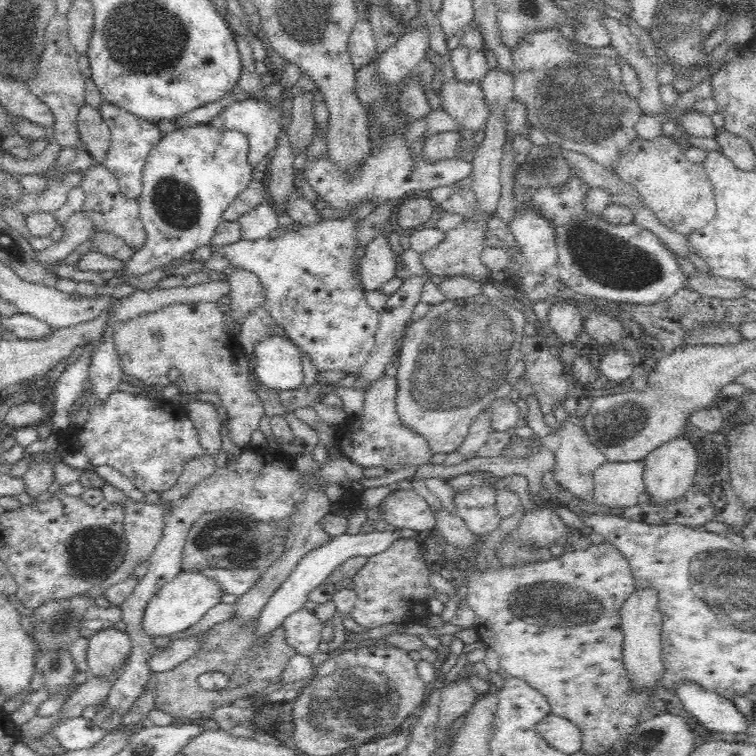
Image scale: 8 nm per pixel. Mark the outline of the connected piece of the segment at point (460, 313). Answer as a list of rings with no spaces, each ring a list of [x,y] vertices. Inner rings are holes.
[[[479,295],[442,302],[406,327],[395,362],[399,391],[396,412],[404,426],[427,440],[433,453],[447,454],[458,450],[476,416],[496,399],[495,386],[498,384],[494,384],[493,361],[504,363],[507,340],[521,341],[525,324],[522,312],[505,305],[502,300]]]

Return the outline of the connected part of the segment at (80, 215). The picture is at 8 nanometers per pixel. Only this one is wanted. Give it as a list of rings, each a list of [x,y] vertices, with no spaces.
[[[81,209],[78,212],[69,213],[63,220],[64,234],[58,242],[52,242],[48,248],[34,251],[33,259],[38,264],[48,265],[48,262],[64,260],[68,254],[72,254],[77,246],[88,241],[94,234],[94,226]]]

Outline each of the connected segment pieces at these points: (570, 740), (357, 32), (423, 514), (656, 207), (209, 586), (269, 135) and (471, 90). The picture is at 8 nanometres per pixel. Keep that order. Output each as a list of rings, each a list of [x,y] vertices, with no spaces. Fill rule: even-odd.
[[[547,714],[539,723],[536,723],[535,729],[539,732],[550,746],[564,754],[574,754],[581,750],[582,737],[580,729],[565,718]]]
[[[357,19],[352,34],[348,38],[348,53],[350,53],[350,60],[357,71],[374,60],[376,39],[374,39],[374,28],[370,21]]]
[[[412,489],[396,490],[380,502],[380,519],[385,524],[398,528],[415,530],[419,535],[426,535],[435,526],[434,512],[424,497]]]
[[[677,137],[636,138],[622,150],[613,172],[623,182],[631,184],[661,224],[688,237],[714,220],[717,208],[706,170],[702,163],[694,164],[686,158]]]
[[[199,570],[182,571],[168,581],[151,598],[147,607],[144,608],[142,628],[146,635],[154,637],[170,637],[176,633],[184,632],[188,627],[195,625],[198,620],[215,607],[222,603],[221,597],[225,594],[219,584],[202,574]]]
[[[241,98],[236,99],[236,103],[229,107],[224,108],[223,111],[218,113],[208,125],[212,125],[220,129],[236,130],[243,132],[249,140],[248,163],[253,168],[269,154],[271,150],[277,147],[277,138],[281,131],[281,120],[283,114],[281,114],[281,106],[276,100],[270,100],[270,98]]]
[[[448,79],[440,87],[443,109],[454,117],[462,130],[484,130],[489,108],[479,83]]]

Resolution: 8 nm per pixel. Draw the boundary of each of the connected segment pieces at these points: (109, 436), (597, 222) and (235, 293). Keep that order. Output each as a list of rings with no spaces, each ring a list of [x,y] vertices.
[[[114,391],[107,398],[107,401],[100,407],[95,403],[89,408],[87,421],[83,426],[74,427],[76,431],[68,436],[66,448],[74,452],[82,452],[86,455],[89,468],[98,466],[109,466],[126,476],[134,483],[136,489],[144,495],[152,492],[162,494],[170,490],[179,479],[182,469],[188,460],[200,456],[205,449],[200,445],[198,431],[195,424],[188,418],[187,411],[181,404],[167,402],[158,398],[150,399],[144,395],[120,391]]]
[[[572,176],[572,180],[569,180],[568,183],[564,183],[564,186],[558,186],[558,188],[538,188],[538,190],[525,190],[522,186],[517,186],[514,184],[514,208],[515,212],[526,212],[526,208],[535,208],[539,212],[540,216],[544,218],[550,218],[550,221],[554,223],[554,229],[556,229],[556,246],[557,246],[557,263],[553,271],[558,275],[561,281],[567,286],[570,287],[574,292],[577,292],[582,295],[590,296],[593,300],[604,300],[605,302],[614,302],[615,304],[656,304],[656,302],[664,302],[668,298],[672,298],[676,294],[677,290],[686,289],[687,286],[687,276],[688,274],[684,273],[680,269],[680,265],[676,261],[675,254],[668,250],[658,238],[652,232],[645,230],[644,228],[638,227],[636,224],[626,224],[626,225],[612,225],[608,222],[605,222],[601,216],[592,215],[586,207],[584,207],[584,200],[586,194],[589,192],[589,187],[577,176]]]
[[[236,269],[226,281],[232,289],[229,294],[232,309],[225,313],[224,329],[228,335],[237,336],[244,318],[249,316],[252,310],[264,307],[266,297],[260,279],[247,270]]]

